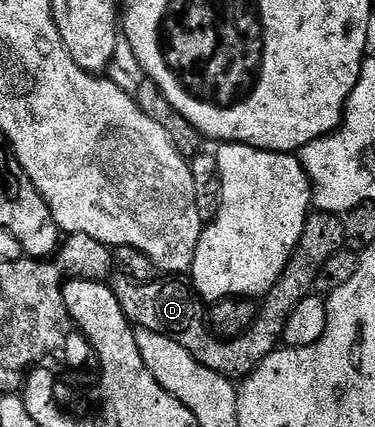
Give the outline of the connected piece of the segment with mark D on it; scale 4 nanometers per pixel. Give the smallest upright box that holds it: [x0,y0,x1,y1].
[110,212,344,382]

